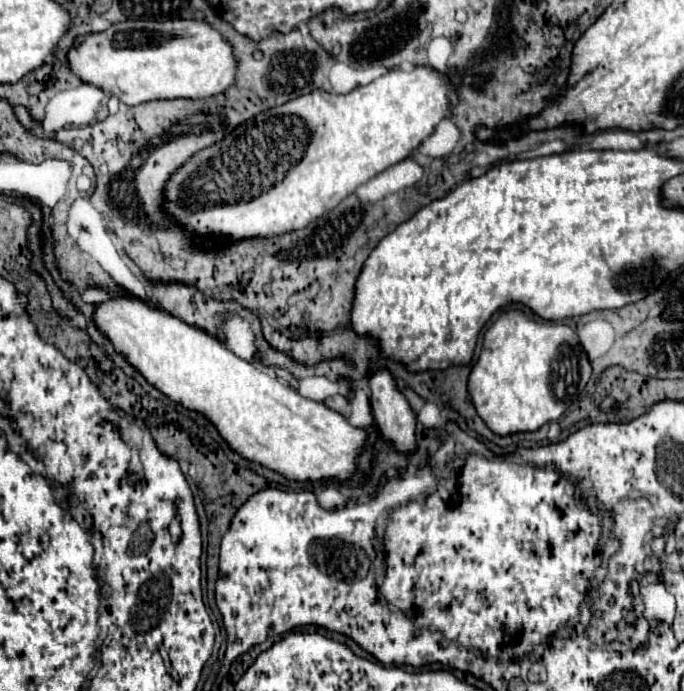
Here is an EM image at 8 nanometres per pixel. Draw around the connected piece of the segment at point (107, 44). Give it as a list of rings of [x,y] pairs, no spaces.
[[[123,21],[113,23],[103,33],[79,37],[79,45],[69,51],[71,71],[83,81],[109,91],[127,105],[139,105],[155,99],[209,99],[233,87],[237,81],[237,57],[233,45],[207,21]]]

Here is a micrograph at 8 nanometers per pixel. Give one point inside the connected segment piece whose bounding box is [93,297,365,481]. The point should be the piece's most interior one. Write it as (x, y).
(264, 420)

